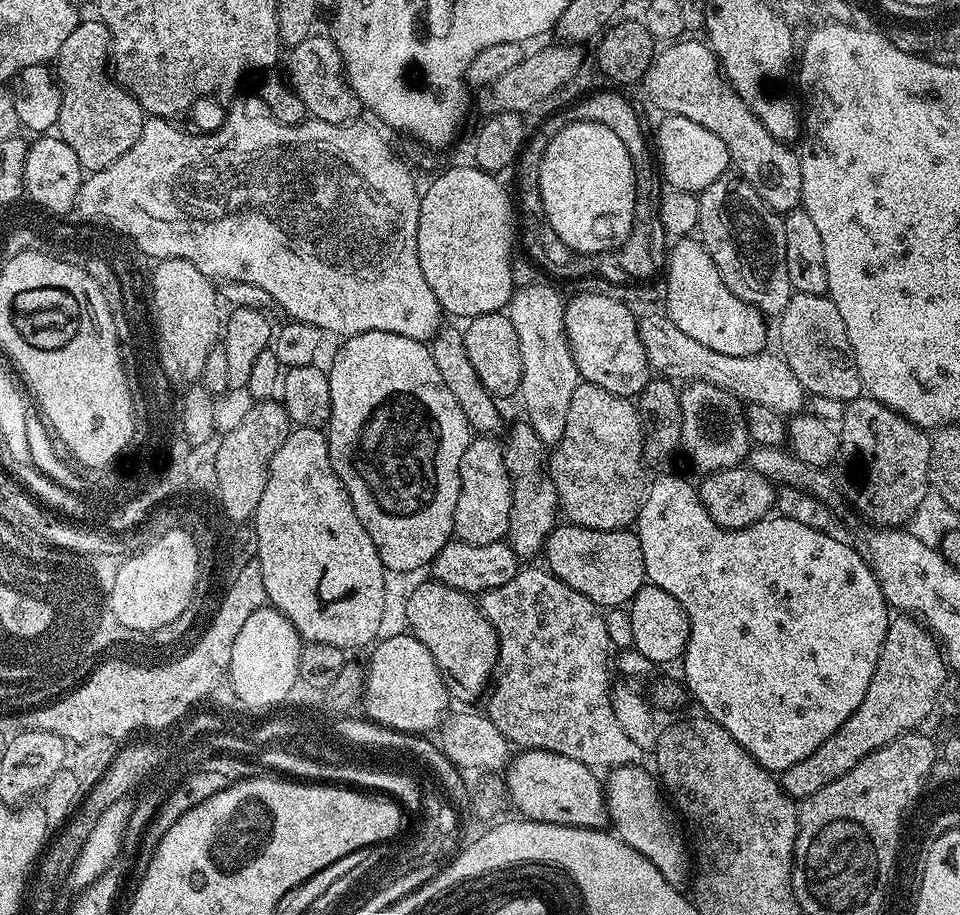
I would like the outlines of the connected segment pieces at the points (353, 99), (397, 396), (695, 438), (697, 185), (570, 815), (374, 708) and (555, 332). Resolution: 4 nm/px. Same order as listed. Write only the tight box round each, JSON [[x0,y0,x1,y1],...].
[[287,35,362,124],[326,332,474,573],[680,383,750,474],[654,115,730,194],[503,748,608,829],[362,634,449,733],[506,282,581,446]]

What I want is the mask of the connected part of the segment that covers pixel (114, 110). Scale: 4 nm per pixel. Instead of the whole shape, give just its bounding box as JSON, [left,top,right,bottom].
[54,18,146,174]

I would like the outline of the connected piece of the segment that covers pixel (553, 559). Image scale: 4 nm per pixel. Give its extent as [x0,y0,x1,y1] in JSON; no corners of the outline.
[542,522,647,608]

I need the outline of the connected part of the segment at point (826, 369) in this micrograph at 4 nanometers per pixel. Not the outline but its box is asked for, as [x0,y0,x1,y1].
[779,292,862,400]

